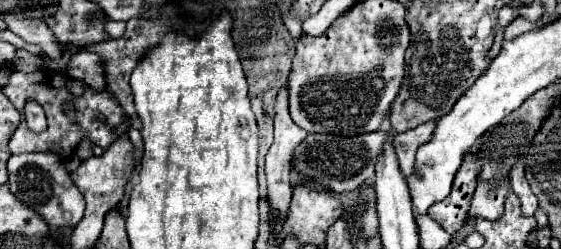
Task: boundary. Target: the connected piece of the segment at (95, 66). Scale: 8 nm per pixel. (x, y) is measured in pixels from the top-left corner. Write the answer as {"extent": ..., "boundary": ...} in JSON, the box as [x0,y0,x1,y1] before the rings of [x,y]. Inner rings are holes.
{"extent":[67,52,105,86],"boundary":[[[89,52],[75,54],[69,60],[67,72],[73,80],[85,80],[85,82],[91,82],[91,86],[105,86],[101,60],[95,54],[89,54]]]}

